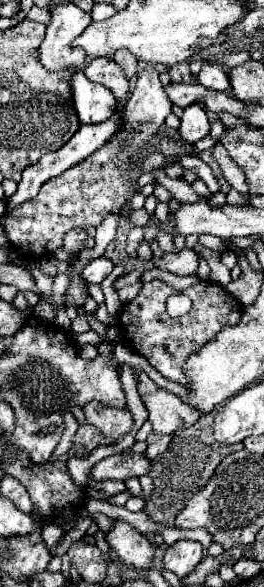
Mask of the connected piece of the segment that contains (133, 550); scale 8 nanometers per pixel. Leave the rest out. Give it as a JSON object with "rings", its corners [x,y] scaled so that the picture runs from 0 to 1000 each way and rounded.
{"rings":[[[447,882],[424,886],[424,896],[402,906],[402,920],[417,934],[455,947],[455,954],[477,957],[485,964],[523,968],[523,971],[568,968],[583,927],[485,889],[447,886]]]}

